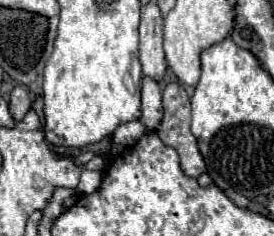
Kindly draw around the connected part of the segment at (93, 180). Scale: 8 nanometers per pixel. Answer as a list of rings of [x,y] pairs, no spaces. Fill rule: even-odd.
[[[84,170],[80,175],[78,187],[75,189],[77,195],[87,196],[95,192],[102,182],[103,175],[99,171]]]

